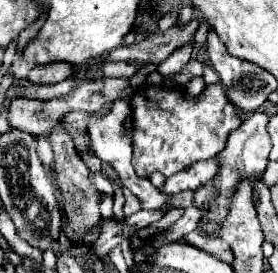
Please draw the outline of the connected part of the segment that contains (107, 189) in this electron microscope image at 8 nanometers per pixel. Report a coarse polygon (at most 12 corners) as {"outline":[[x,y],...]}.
{"outline":[[90,173],[89,178],[99,192],[114,198],[114,189],[101,173]]}

